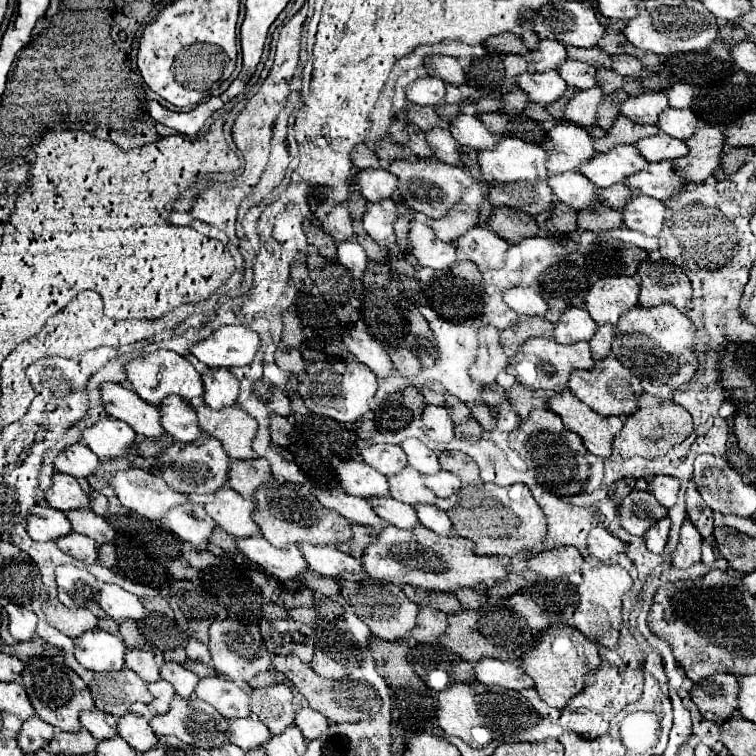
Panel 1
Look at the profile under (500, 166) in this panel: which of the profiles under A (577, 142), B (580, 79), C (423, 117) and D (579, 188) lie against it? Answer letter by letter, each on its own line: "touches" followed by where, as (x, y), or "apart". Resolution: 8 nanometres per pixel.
A: touches (548, 157)
B: apart
C: apart
D: touches (552, 188)

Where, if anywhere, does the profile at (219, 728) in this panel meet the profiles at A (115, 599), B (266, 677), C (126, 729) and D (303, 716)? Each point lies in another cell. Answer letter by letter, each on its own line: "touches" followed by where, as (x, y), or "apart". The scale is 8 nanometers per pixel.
A: apart
B: apart
C: touches (151, 727)
D: apart

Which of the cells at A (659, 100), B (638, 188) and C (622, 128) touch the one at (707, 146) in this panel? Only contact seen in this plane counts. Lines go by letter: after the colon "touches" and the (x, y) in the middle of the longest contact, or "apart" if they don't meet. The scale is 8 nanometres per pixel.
A: apart
B: touches (680, 172)
C: apart

